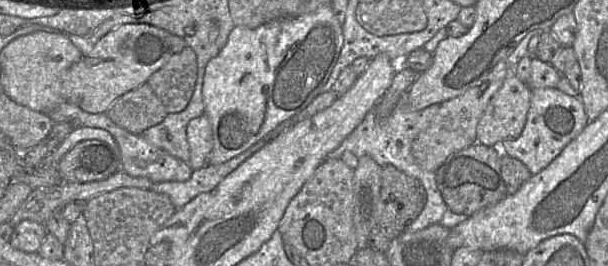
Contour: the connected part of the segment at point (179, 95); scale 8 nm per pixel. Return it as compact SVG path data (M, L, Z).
M190 46L173 53L146 81L168 113L181 112L188 105L197 79L197 56Z

